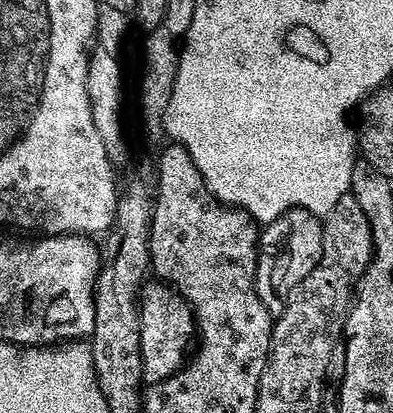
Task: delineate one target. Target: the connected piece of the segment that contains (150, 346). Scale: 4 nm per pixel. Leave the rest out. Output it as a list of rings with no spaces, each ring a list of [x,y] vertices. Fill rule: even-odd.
[[[145,281],[140,288],[140,351],[145,383],[161,382],[177,374],[185,365],[196,337],[196,324],[187,301],[167,282]]]

